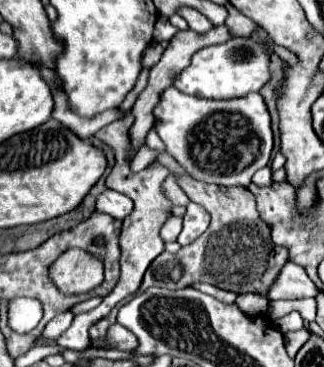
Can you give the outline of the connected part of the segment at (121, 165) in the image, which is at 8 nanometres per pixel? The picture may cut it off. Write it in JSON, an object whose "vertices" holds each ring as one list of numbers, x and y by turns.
{"vertices":[[126,114,124,118,104,126,96,138,102,140,104,144,108,144,114,152,114,158,116,158,116,164,112,168,112,172,108,174,106,178,106,186,110,190,116,190,124,196,128,196,132,202,134,202,134,210,124,218,122,222,122,232,120,232,120,238,118,238,118,244,120,244,120,252,122,252,122,274,120,274,120,280,118,280,118,286,102,300,102,304,90,312,84,312,84,314,78,314,78,318,74,318,72,326,58,338,58,346,62,348,70,348,70,350,84,350,88,348,88,328,90,324,94,324,96,320,104,318,110,314,110,310,124,298,136,294,136,290,140,288,142,284,142,276,146,272,146,268,152,264,152,260,164,250,164,242,160,238,160,226,166,222,166,218,170,216,168,214,168,208,172,206,164,194,162,194,162,182,164,178,170,174,168,168,164,168,162,164,152,164,150,168,142,170,140,174,132,174,130,172,130,162,126,160,126,152,128,152,128,126,132,124,132,116]]}

